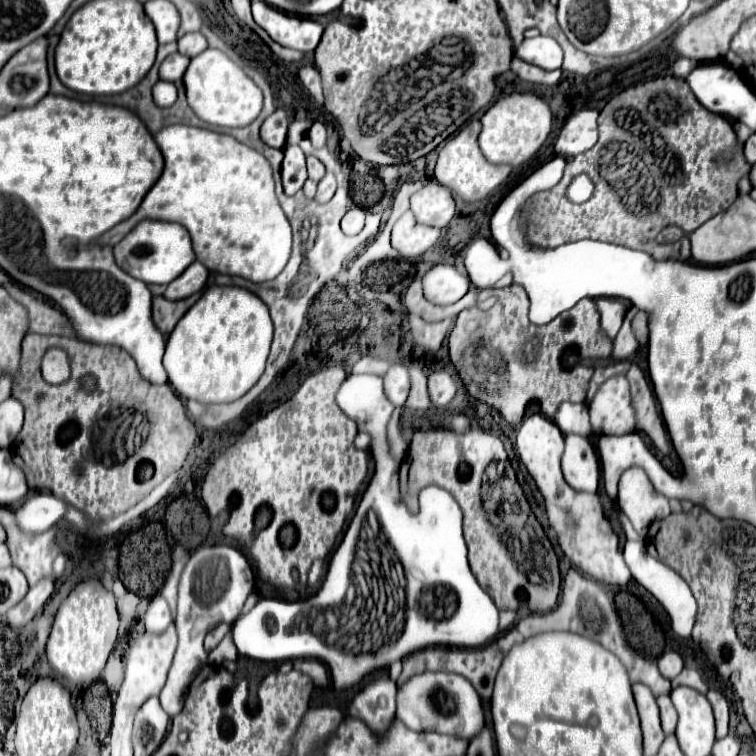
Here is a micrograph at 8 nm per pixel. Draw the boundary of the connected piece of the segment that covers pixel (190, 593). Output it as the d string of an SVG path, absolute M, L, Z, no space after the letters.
M219 545L219 547L201 547L191 555L179 583L179 603L177 603L177 619L175 619L179 645L169 671L169 679L159 695L163 709L171 717L175 717L181 711L183 699L187 695L193 677L197 675L199 667L207 663L207 653L203 649L205 635L219 623L231 625L239 617L253 587L255 587L255 577L249 567L249 561L243 557L241 551L227 545Z

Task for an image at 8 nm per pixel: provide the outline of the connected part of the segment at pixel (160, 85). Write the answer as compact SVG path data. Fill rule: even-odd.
M157 81L152 88L153 100L161 107L167 107L168 104L172 105L177 100L177 88L173 83L167 83L167 81ZM171 100L171 101L170 101Z

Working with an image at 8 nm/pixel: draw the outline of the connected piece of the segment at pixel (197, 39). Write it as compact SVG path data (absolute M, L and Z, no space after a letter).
M185 33L179 39L179 53L187 57L195 57L207 49L207 39L201 33Z

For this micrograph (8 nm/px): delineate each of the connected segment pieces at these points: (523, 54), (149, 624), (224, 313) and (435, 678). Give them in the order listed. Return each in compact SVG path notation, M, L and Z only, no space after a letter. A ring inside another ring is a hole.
M539 35L533 39L523 39L523 43L515 49L515 57L541 69L559 69L563 63L563 49L553 37Z
M157 593L145 613L145 629L149 633L163 633L171 625L171 611L167 601Z
M211 285L169 335L163 367L181 397L199 403L229 403L245 395L263 375L271 339L269 309L255 293L243 287Z
M421 673L411 677L397 693L397 719L401 719L413 731L437 731L447 735L459 735L471 741L481 733L485 725L483 707L477 691L465 677L453 677L453 673Z

